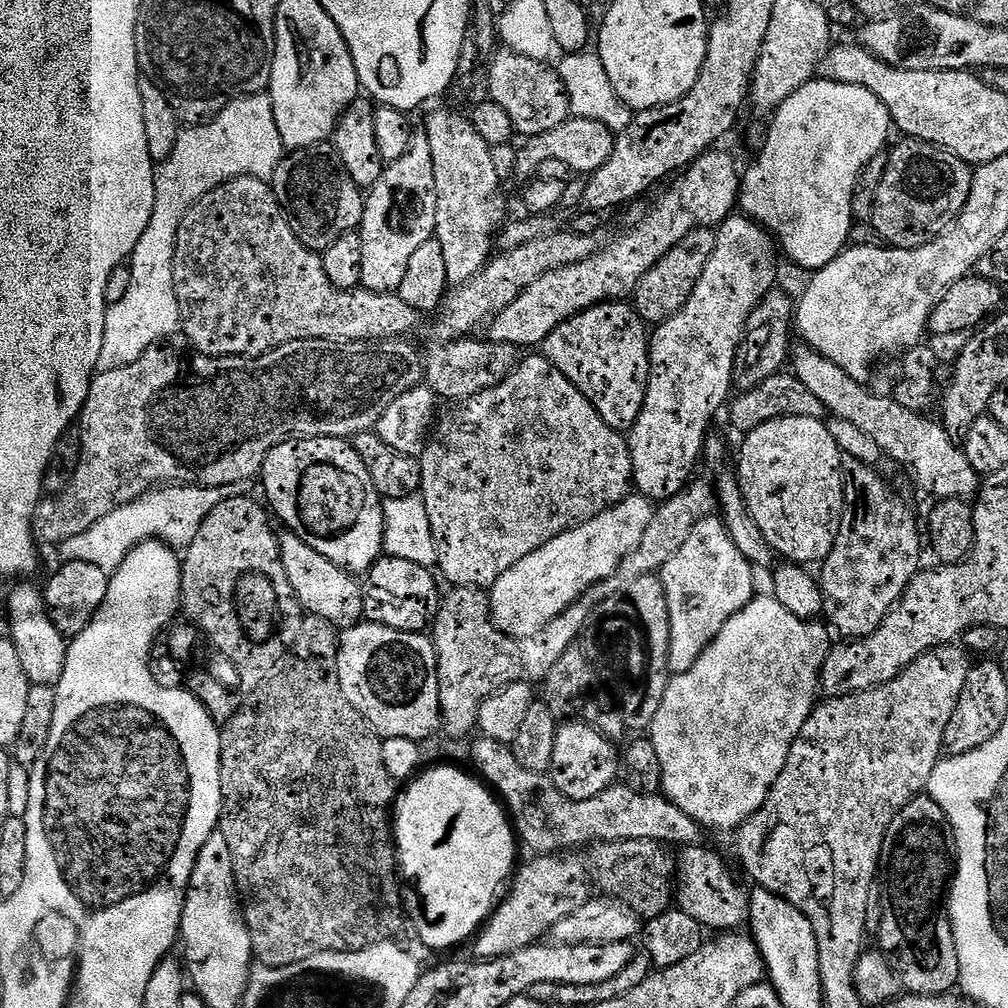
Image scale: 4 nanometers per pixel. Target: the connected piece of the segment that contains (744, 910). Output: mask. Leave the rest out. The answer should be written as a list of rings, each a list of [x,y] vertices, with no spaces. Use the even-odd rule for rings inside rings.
[[[688,846],[678,856],[678,887],[674,892],[674,900],[679,911],[690,914],[694,922],[698,922],[705,930],[716,934],[728,934],[740,930],[748,923],[747,891],[740,889],[738,881],[732,877],[730,869],[716,852],[705,846]]]

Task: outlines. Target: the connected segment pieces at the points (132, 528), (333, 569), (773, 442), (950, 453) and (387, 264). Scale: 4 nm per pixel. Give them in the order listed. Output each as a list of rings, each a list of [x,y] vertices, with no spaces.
[[[197,484],[157,486],[118,506],[118,510],[110,510],[110,514],[106,514],[106,518],[98,518],[90,530],[82,530],[82,534],[66,538],[66,542],[58,546],[59,559],[64,562],[90,562],[90,566],[98,566],[98,570],[111,574],[122,566],[130,550],[147,540],[161,540],[173,550],[183,550],[194,542],[198,530],[202,530],[202,522],[210,518],[212,511],[222,502],[241,495],[241,492],[238,484],[221,488],[203,488]]]
[[[284,530],[279,533],[278,539],[280,561],[286,570],[286,578],[292,587],[293,596],[300,601],[305,613],[330,622],[338,630],[353,628],[364,620],[364,590],[351,573],[330,562],[330,558],[322,558],[322,554],[306,546],[298,534]]]
[[[787,416],[743,437],[738,479],[746,506],[773,553],[801,566],[819,565],[834,550],[844,513],[844,460],[824,420]]]
[[[800,346],[797,352],[795,349],[790,356],[790,368],[794,375],[822,401],[825,409],[832,416],[846,418],[846,422],[854,422],[854,426],[860,427],[865,434],[870,434],[870,438],[874,438],[874,442],[878,442],[881,453],[887,459],[889,456],[890,459],[897,460],[912,475],[913,482],[922,491],[936,496],[937,501],[968,500],[979,493],[982,483],[980,473],[974,470],[974,466],[970,466],[963,447],[946,434],[943,423],[937,422],[935,419],[933,419],[934,421],[927,420],[927,415],[917,414],[898,406],[898,402],[892,399],[891,395],[879,396],[878,393],[871,392],[871,387],[859,384],[854,378],[850,378],[850,374],[846,374],[846,370],[842,370],[842,366],[830,362],[825,356],[815,352],[813,348]]]
[[[413,131],[410,150],[402,158],[391,161],[367,189],[358,231],[362,238],[361,285],[367,292],[399,293],[410,258],[422,247],[422,242],[436,234],[434,154],[430,154],[427,131]]]

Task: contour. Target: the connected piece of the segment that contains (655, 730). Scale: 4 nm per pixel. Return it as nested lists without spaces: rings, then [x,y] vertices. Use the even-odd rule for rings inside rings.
[[[756,596],[722,626],[714,642],[706,646],[690,670],[669,679],[666,694],[662,694],[662,706],[652,716],[650,729],[650,739],[662,766],[660,787],[663,795],[682,814],[694,818],[701,829],[735,830],[766,802],[802,726],[806,726],[817,706],[820,671],[828,651],[834,647],[827,631],[823,623],[790,614],[775,596]]]

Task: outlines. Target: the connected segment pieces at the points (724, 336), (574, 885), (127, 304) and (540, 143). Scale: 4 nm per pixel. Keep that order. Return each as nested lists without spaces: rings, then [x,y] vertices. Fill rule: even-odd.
[[[733,214],[715,233],[714,254],[710,254],[690,302],[651,333],[646,398],[634,426],[626,433],[635,491],[653,502],[669,500],[687,489],[696,459],[701,459],[710,435],[708,427],[716,411],[733,395],[736,351],[750,314],[778,284],[778,248],[761,224],[751,216]]]
[[[540,854],[532,859],[536,860],[529,864],[521,863],[515,869],[507,889],[508,897],[505,900],[503,897],[495,905],[494,911],[479,929],[474,943],[481,961],[509,956],[543,941],[556,923],[574,914],[574,910],[581,909],[593,898],[592,880],[580,854]]]
[[[264,92],[240,96],[207,122],[181,131],[170,158],[156,169],[156,201],[150,226],[146,226],[146,234],[138,238],[138,246],[130,257],[130,290],[126,290],[122,302],[108,305],[97,373],[138,362],[150,346],[167,341],[181,331],[178,298],[174,294],[174,248],[178,226],[187,212],[227,180],[239,176],[268,180],[285,155],[284,139],[278,134],[278,122],[274,122],[272,97]]]
[[[569,118],[560,126],[544,134],[527,137],[523,141],[520,153],[516,156],[516,176],[523,182],[528,182],[536,176],[538,166],[542,162],[551,162],[555,159],[564,163],[572,174],[591,174],[597,172],[610,158],[616,145],[616,136],[602,122],[594,122],[586,118]]]

